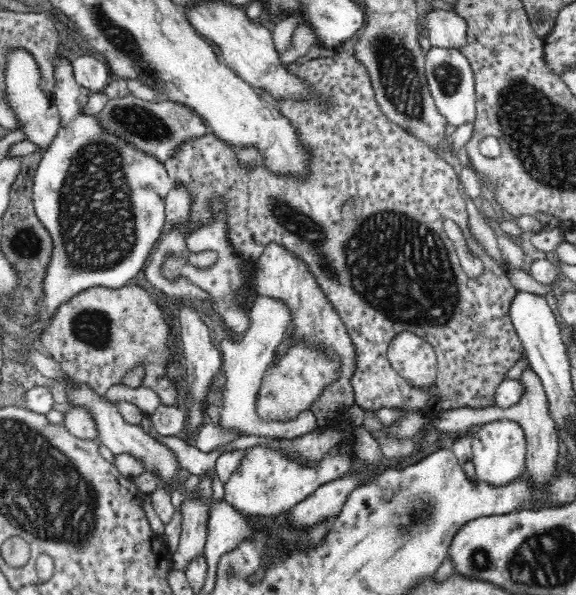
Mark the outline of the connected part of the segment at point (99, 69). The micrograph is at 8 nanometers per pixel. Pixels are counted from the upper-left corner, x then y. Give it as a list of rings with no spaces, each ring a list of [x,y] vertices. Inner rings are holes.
[[[83,55],[70,61],[71,72],[78,85],[95,93],[101,92],[107,86],[107,65],[95,57]]]

